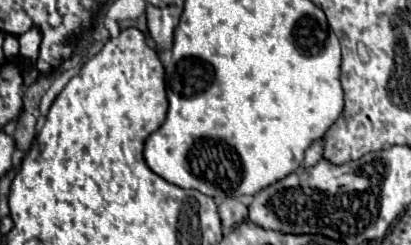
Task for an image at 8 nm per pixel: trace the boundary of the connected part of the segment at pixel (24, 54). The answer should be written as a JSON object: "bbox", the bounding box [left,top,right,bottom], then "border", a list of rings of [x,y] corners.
{"bbox":[16,27,42,61],"border":[[[32,27],[30,31],[26,31],[24,35],[18,37],[20,41],[20,55],[16,59],[30,59],[30,61],[36,61],[38,57],[38,47],[40,47],[40,41],[42,41],[42,33],[38,27]]]}

